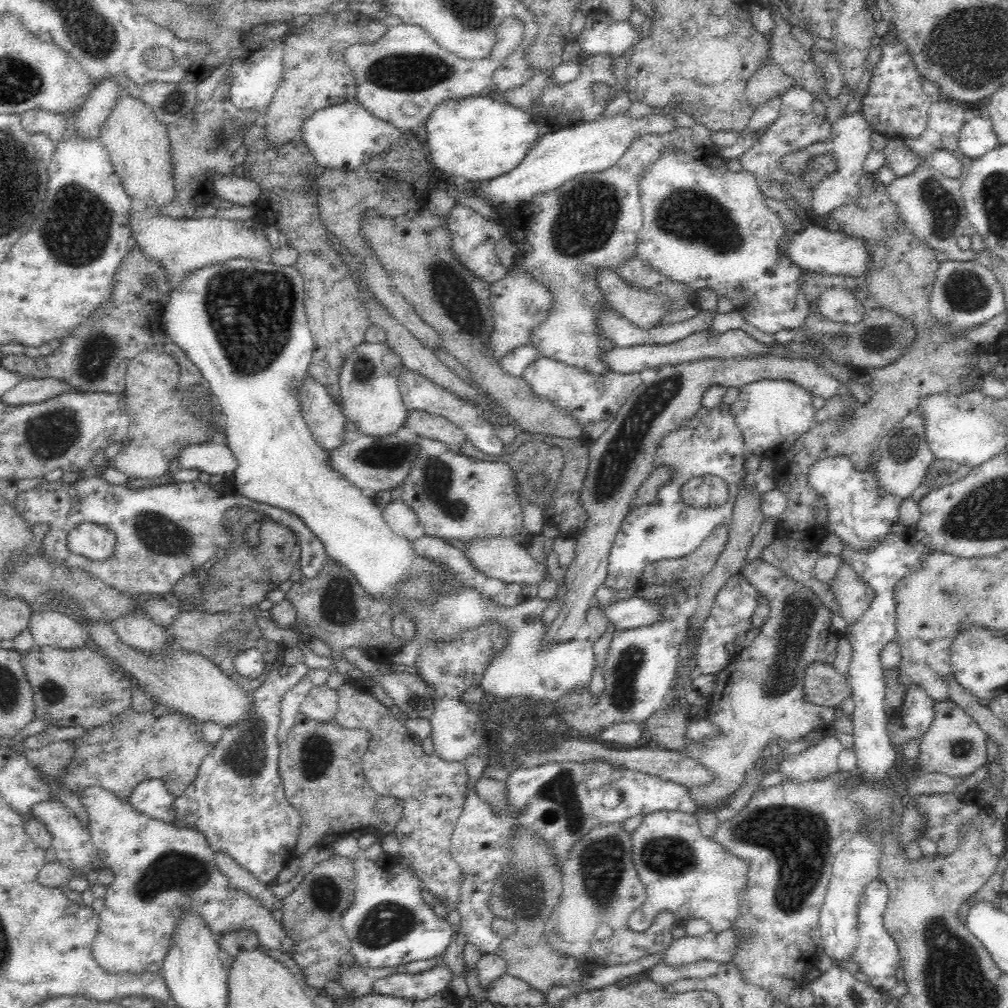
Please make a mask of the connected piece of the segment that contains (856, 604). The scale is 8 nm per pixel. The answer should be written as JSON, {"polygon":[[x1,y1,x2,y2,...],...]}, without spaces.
{"polygon":[[848,563,839,566,831,589,839,605,838,613,847,625,855,625,868,610,874,599,874,591,850,569]]}

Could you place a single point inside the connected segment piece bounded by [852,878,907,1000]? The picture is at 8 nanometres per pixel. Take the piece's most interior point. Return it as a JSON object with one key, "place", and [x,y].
{"place":[877,956]}

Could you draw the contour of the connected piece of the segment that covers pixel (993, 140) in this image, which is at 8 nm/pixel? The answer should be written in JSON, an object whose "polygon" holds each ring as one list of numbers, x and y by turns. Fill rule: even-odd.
{"polygon":[[988,114,968,117,959,137,959,150,963,154,977,159,999,145,998,134]]}

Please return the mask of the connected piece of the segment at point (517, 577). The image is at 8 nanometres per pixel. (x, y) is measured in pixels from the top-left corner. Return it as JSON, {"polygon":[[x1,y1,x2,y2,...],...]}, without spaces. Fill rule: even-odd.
{"polygon":[[484,538,474,540,470,544,461,545,471,563,486,576,503,583,516,583,520,586,538,586,544,579,550,577,547,565,538,561,526,550,526,545,515,538]]}

